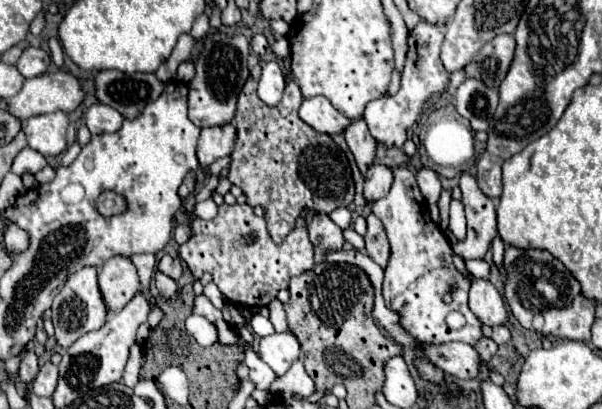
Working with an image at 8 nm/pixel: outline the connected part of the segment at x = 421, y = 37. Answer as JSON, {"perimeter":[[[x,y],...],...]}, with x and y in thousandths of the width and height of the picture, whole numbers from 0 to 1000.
{"perimeter":[[[699,49],[686,73],[679,73],[679,93],[676,93],[679,122],[676,122],[676,142],[666,181],[666,210],[659,230],[636,230],[633,240],[613,249],[606,264],[603,284],[610,293],[616,333],[626,347],[640,352],[643,362],[646,357],[666,362],[676,342],[676,313],[683,313],[693,298],[703,254],[743,215],[746,176],[736,166],[736,156],[729,156],[729,117],[736,108],[739,78],[743,78],[739,59],[716,59],[709,49]]]}

